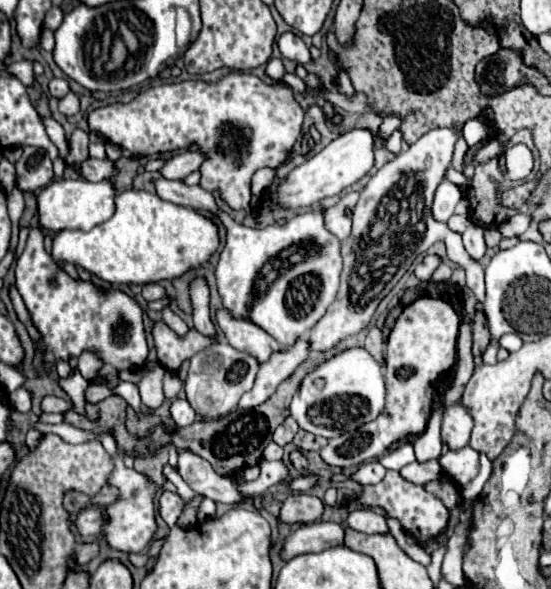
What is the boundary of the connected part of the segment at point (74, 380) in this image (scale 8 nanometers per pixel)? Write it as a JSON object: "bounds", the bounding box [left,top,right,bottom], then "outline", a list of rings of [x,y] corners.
{"bounds":[57,370,89,414],"outline":[[[75,370],[71,378],[57,378],[59,386],[69,394],[69,398],[73,400],[73,406],[79,414],[85,414],[85,388],[89,386],[89,382]]]}

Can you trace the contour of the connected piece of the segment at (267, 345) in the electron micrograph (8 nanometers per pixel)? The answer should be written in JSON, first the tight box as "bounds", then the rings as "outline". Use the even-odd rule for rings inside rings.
{"bounds":[217,308,283,364],"outline":[[[225,308],[217,312],[217,322],[227,342],[235,350],[251,354],[253,358],[257,358],[259,364],[263,364],[273,352],[283,350],[283,346],[275,338],[271,338],[265,330],[261,330],[249,320],[233,320],[233,316]]]}

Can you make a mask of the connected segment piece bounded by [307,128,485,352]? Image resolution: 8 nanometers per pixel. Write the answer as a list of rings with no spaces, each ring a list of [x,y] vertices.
[[[435,128],[423,134],[415,144],[411,144],[409,150],[397,154],[395,160],[385,164],[369,180],[355,208],[353,232],[341,246],[343,272],[337,300],[329,306],[327,314],[309,332],[309,350],[327,352],[335,348],[341,340],[357,336],[363,328],[367,328],[379,302],[409,270],[417,254],[423,254],[431,244],[439,240],[443,240],[447,246],[447,258],[465,268],[467,286],[473,290],[475,298],[483,302],[483,266],[465,252],[461,234],[449,230],[443,222],[435,222],[431,216],[433,192],[443,180],[447,166],[451,164],[455,142],[455,128]]]

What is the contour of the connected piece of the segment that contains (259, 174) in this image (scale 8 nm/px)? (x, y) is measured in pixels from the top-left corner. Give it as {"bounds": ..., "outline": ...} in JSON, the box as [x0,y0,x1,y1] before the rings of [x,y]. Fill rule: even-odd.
{"bounds":[251,168,275,196],"outline":[[[259,168],[253,174],[253,178],[251,178],[251,192],[253,192],[253,196],[263,196],[265,190],[273,184],[273,180],[275,180],[275,170]]]}

